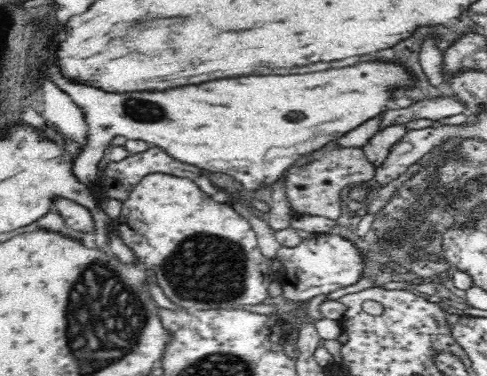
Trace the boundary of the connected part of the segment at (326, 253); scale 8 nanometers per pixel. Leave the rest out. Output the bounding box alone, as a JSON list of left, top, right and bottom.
[277,234,366,302]

